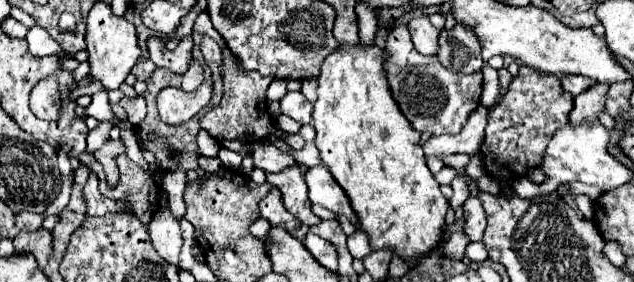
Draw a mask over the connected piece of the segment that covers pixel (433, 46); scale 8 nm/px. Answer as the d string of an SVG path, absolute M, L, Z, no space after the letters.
M414 16L408 22L410 34L412 34L412 42L416 46L418 52L422 54L436 54L438 44L436 44L436 36L438 36L438 28L434 28L428 20L428 16Z

